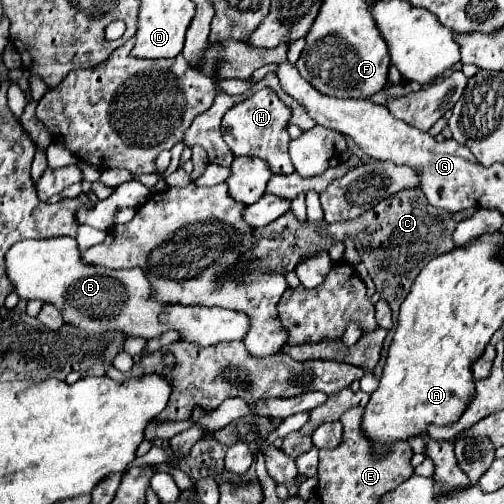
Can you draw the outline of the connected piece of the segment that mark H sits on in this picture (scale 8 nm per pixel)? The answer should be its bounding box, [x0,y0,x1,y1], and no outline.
[221,88,295,174]

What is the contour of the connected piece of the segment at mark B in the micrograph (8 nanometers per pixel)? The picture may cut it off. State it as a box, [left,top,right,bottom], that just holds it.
[5,236,249,346]

